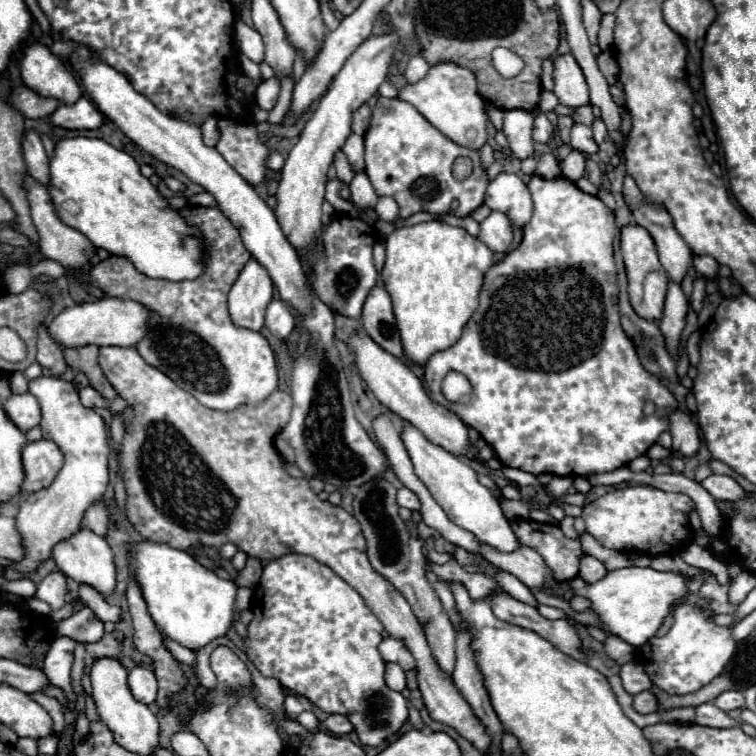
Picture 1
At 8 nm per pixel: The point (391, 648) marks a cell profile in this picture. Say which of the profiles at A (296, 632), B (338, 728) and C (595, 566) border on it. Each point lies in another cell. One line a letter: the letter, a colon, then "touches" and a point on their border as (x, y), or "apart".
A: touches (379, 650)
B: apart
C: apart

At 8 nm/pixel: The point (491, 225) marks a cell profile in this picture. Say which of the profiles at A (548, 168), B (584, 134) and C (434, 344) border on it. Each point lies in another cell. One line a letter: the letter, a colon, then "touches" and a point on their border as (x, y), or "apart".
A: apart
B: apart
C: touches (484, 243)

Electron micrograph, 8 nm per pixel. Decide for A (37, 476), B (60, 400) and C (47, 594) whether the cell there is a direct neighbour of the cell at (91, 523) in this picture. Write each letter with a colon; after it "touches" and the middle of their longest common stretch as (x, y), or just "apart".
A: apart
B: touches (87, 510)
C: apart

